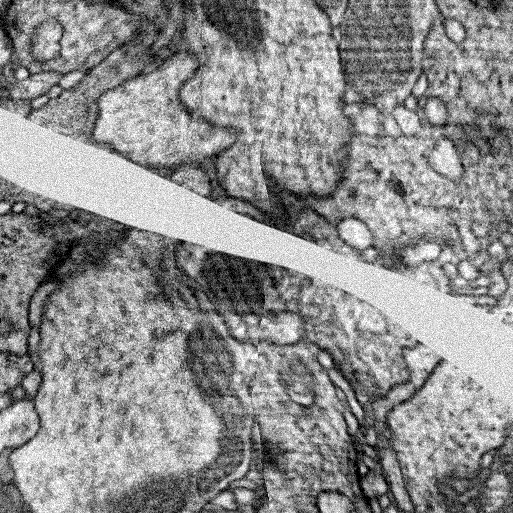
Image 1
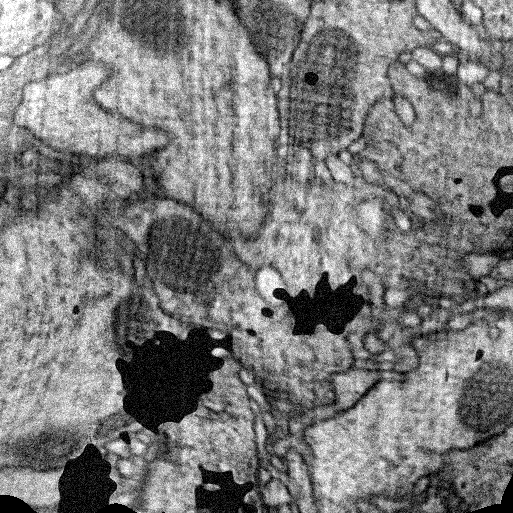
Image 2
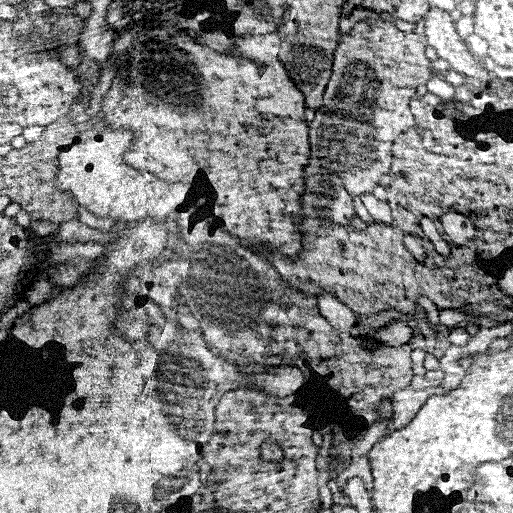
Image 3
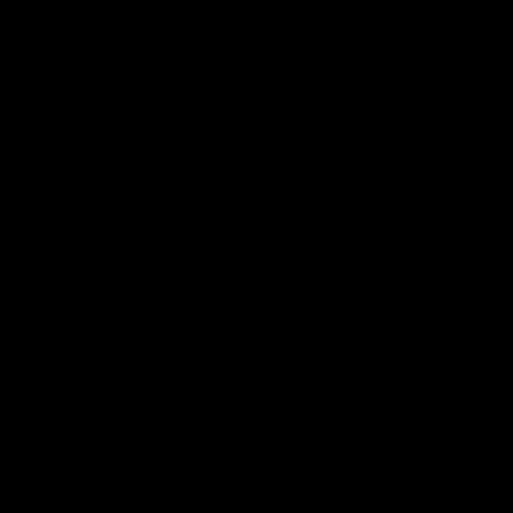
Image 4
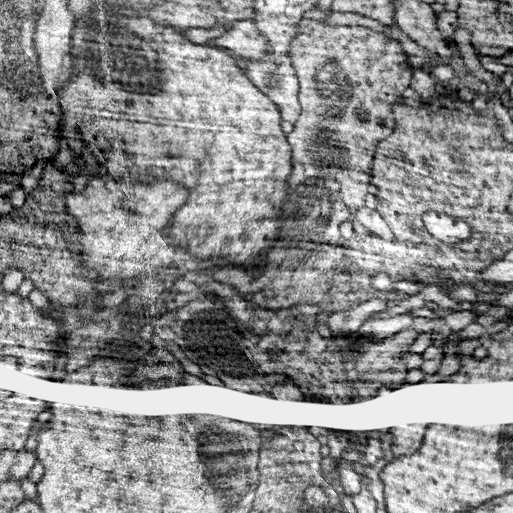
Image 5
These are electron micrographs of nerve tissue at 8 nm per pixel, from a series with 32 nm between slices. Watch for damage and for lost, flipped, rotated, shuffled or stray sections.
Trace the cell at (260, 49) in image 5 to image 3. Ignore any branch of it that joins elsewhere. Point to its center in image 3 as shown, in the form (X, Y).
(268, 48)

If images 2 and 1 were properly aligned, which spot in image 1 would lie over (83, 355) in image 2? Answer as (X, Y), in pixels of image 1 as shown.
(162, 395)

